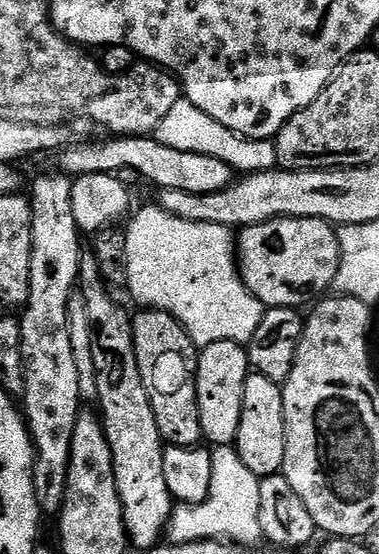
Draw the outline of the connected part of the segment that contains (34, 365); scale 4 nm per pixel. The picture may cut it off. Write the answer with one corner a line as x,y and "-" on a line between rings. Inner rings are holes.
54,173
41,175
29,191
29,296
19,318
25,376
21,410
35,446
33,488
40,511
51,516
58,515
63,509
69,480
69,444
73,444
73,428
77,428
81,413
79,401
85,398
77,376
77,360
73,360
73,340
69,340
69,300
77,290
79,261
85,246
79,221
73,212
72,175

